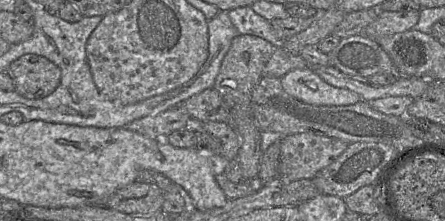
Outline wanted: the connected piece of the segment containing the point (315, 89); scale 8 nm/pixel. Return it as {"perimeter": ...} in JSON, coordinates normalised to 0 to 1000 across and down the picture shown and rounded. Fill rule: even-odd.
{"perimeter":[[[701,299],[649,321],[631,376],[649,430],[694,471],[773,480],[813,452],[798,416],[730,371]]]}

